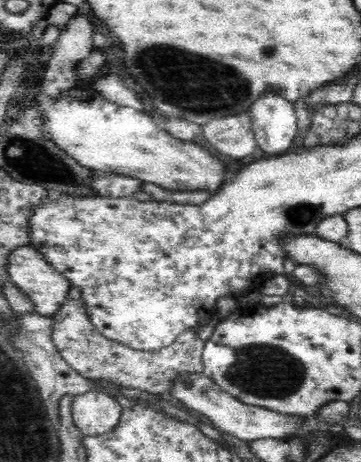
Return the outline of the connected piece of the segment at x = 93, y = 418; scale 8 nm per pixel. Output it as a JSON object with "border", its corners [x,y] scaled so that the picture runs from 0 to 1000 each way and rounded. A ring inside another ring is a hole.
{"border":[[[249,846],[205,855],[197,898],[227,944],[260,944],[310,931],[341,887],[310,855]]]}

